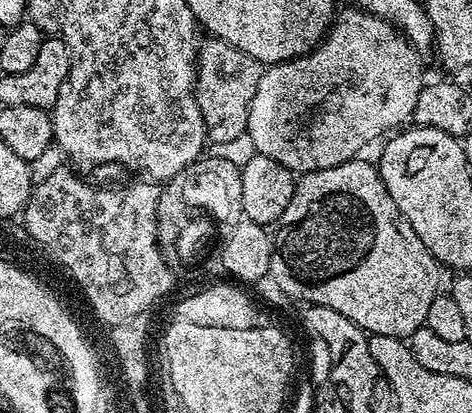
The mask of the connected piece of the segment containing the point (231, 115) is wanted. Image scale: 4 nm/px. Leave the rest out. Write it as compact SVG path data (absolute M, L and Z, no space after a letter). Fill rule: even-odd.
M208 37L200 45L193 93L197 108L201 108L207 137L212 143L237 140L239 136L247 133L253 92L257 92L257 84L261 84L264 69L264 63L253 60L253 56L241 52L241 48L220 38Z

